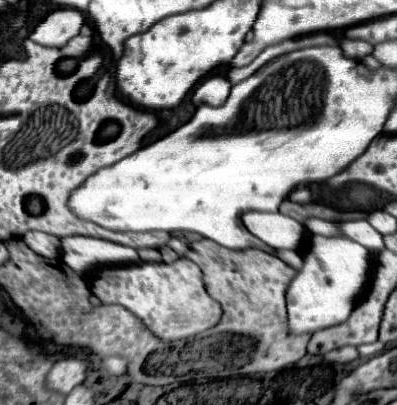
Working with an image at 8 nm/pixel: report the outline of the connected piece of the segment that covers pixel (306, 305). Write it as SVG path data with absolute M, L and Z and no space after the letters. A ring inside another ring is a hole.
M313 236L307 252L307 264L313 268L333 268L333 284L327 292L309 292L311 288L289 288L287 290L287 332L289 334L313 334L317 330L341 324L355 308L367 276L369 276L369 252L361 244L345 236Z

